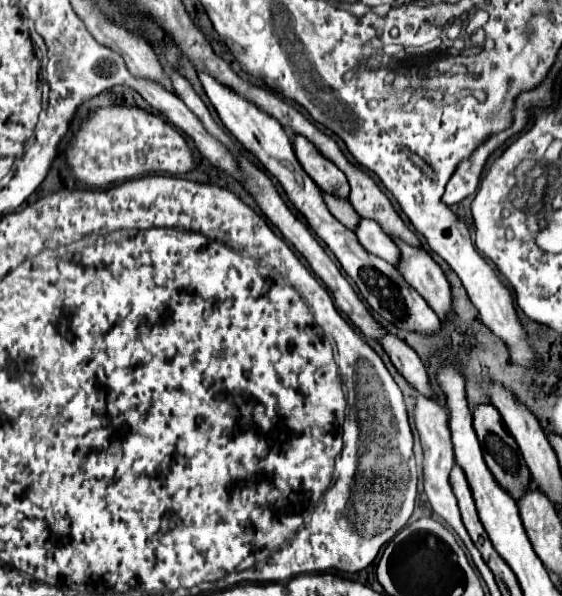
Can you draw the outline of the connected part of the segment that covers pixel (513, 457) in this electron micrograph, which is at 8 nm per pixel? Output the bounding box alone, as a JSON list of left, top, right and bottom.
[473,403,529,497]

